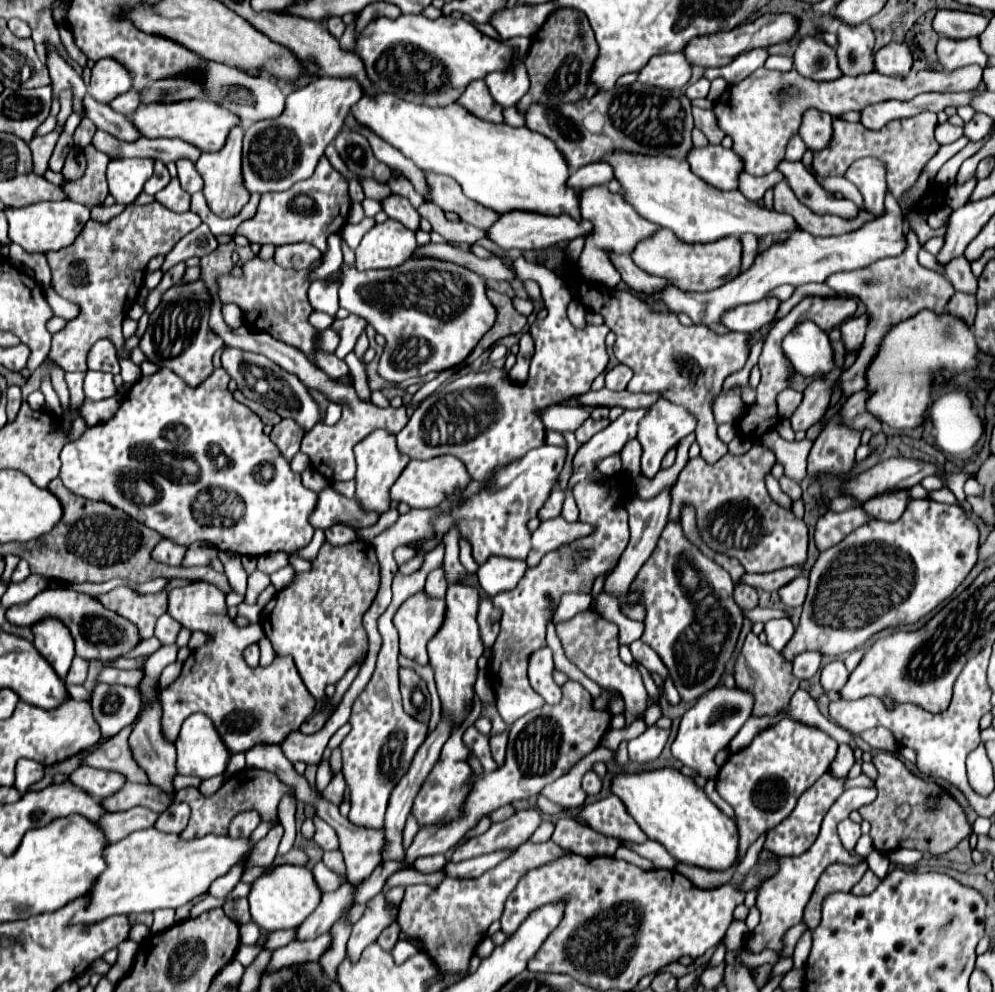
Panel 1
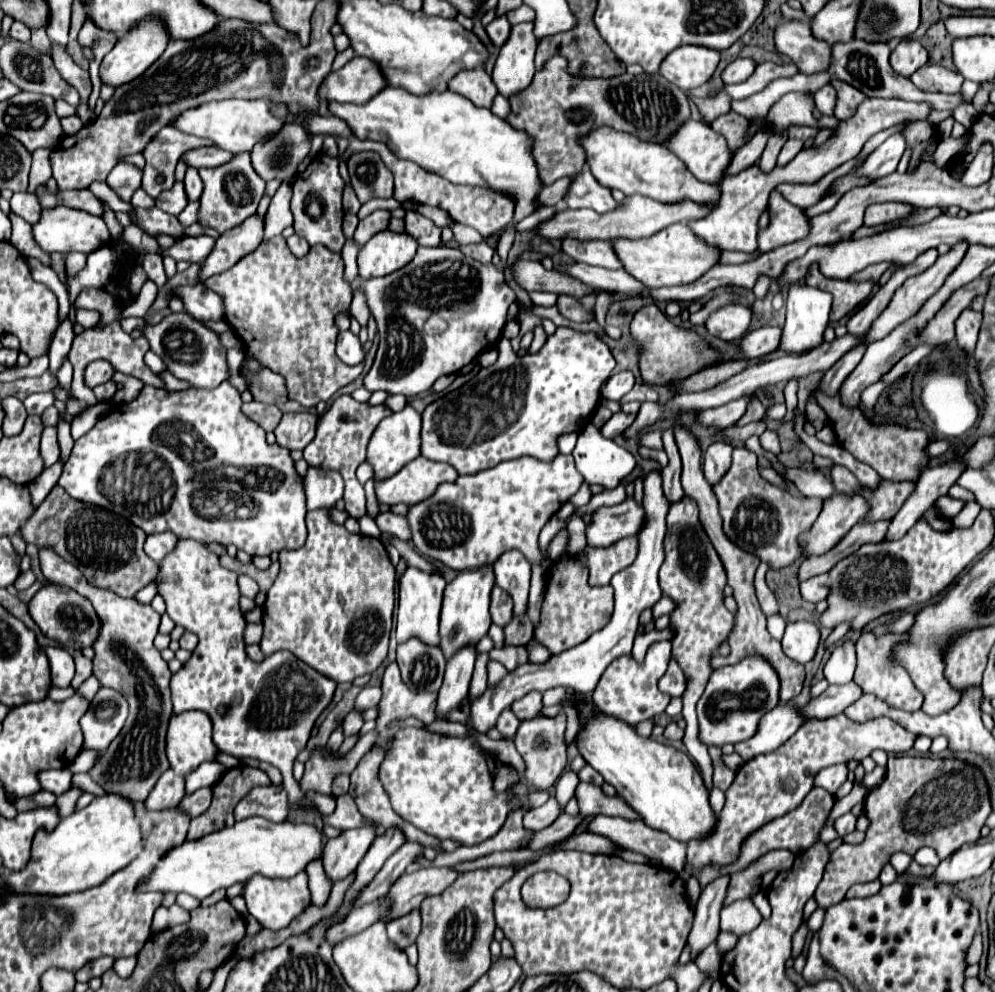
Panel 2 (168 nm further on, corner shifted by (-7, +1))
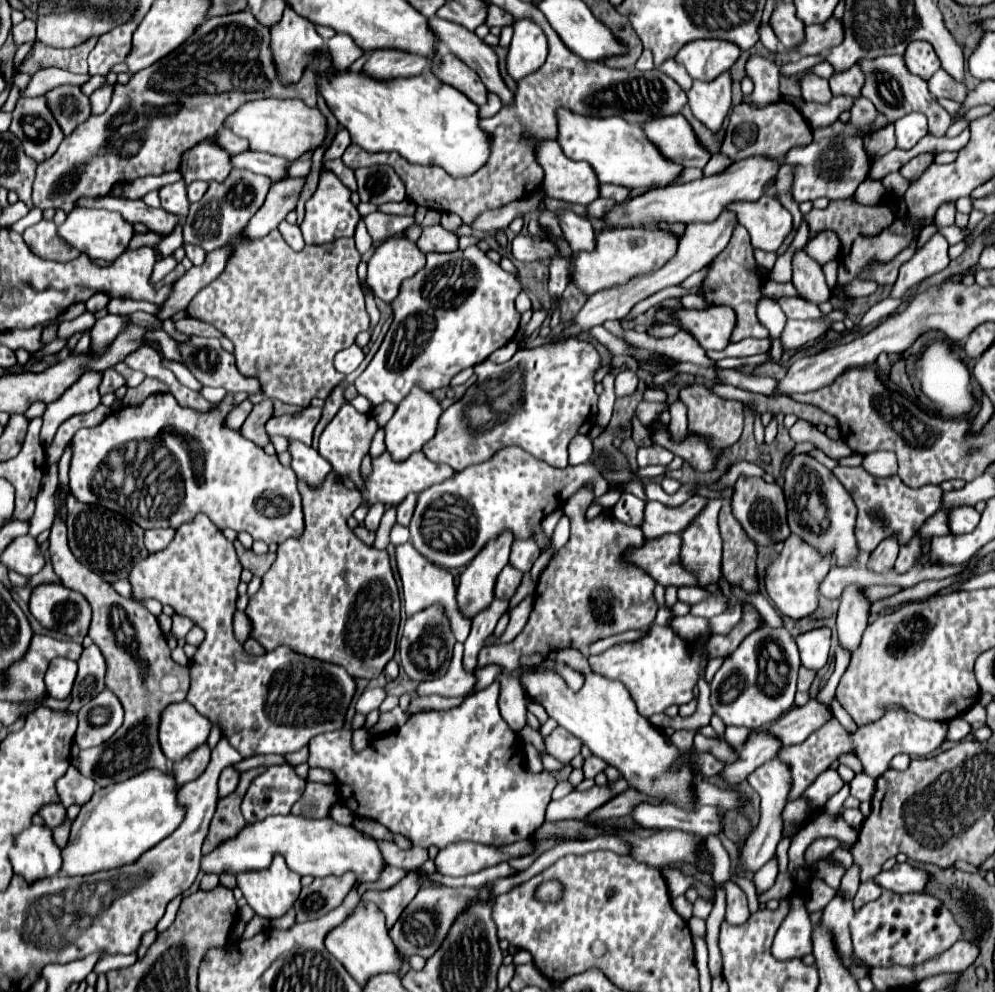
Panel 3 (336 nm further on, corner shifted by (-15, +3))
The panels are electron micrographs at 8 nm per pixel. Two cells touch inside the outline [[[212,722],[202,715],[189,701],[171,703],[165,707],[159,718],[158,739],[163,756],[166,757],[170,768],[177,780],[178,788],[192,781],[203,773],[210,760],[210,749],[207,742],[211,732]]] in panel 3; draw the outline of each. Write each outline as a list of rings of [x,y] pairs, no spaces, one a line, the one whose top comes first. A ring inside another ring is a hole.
[[[189,701],[171,703],[159,718],[158,739],[163,756],[175,763],[200,744],[207,742],[212,722]]]
[[[205,742],[195,750],[188,752],[184,759],[170,764],[175,780],[177,780],[178,788],[181,788],[188,781],[197,779],[199,774],[203,773],[204,768],[208,765],[208,760],[210,760],[210,753],[209,745]]]

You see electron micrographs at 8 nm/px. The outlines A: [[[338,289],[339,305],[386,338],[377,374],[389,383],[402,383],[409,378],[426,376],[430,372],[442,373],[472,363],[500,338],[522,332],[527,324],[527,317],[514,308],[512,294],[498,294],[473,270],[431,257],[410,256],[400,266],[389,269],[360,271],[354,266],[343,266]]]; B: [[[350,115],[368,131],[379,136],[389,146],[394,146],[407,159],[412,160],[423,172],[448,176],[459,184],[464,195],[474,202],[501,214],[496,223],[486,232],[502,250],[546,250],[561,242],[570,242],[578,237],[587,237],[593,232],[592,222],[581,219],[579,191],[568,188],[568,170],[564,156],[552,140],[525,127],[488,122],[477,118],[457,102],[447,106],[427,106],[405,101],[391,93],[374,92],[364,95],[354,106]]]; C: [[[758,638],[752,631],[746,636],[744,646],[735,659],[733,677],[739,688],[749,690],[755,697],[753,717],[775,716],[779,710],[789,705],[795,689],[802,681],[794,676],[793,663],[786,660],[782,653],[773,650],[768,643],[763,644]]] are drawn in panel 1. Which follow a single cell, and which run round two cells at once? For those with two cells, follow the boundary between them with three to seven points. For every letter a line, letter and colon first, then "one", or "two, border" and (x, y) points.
A: two, border (488, 286), (486, 295), (496, 310), (496, 319), (494, 324), (465, 358), (465, 363)
B: two, border (501, 215), (509, 210), (529, 210), (553, 215), (564, 212), (576, 220), (580, 220)
C: one

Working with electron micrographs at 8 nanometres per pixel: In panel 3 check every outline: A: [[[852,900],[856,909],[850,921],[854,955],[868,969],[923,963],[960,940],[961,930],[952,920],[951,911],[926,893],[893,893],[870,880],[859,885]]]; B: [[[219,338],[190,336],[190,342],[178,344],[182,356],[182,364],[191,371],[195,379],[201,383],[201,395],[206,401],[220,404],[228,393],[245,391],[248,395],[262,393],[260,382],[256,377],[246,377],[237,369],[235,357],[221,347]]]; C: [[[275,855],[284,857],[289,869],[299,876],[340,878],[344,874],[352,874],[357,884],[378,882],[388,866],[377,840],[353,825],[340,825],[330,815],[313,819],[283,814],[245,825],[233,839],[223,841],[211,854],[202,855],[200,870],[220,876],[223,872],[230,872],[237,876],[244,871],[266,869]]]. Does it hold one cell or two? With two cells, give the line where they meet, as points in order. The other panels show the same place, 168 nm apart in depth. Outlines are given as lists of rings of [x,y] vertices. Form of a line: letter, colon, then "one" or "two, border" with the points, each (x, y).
A: two, border (884, 890), (877, 898), (864, 903), (856, 910)
B: two, border (202, 386), (221, 387), (228, 392)
C: one

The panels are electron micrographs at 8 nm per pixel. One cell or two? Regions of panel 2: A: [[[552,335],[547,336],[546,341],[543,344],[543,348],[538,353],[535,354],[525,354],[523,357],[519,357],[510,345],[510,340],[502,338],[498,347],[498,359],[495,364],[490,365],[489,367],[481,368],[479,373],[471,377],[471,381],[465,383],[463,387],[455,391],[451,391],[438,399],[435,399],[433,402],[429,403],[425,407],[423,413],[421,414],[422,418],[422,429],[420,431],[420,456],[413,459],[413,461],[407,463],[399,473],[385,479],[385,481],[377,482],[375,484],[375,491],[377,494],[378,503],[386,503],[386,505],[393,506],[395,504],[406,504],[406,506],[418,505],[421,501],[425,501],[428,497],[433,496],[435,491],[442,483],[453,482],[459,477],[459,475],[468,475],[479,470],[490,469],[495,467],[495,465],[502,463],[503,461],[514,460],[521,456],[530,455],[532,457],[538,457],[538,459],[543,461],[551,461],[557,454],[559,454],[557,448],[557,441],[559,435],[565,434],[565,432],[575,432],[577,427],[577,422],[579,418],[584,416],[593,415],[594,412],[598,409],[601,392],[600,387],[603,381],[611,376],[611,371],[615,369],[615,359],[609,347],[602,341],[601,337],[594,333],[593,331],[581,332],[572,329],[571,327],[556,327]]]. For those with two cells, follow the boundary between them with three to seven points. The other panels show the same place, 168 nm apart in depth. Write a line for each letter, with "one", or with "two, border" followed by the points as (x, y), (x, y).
A: two, border (420, 456), (422, 455), (434, 461), (449, 462), (456, 468), (459, 474)

